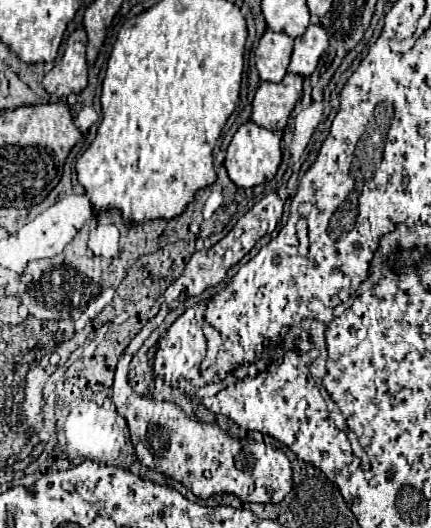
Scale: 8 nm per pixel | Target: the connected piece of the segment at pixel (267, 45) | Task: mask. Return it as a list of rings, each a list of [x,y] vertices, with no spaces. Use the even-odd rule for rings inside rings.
[[[267,29],[255,49],[255,67],[261,81],[279,83],[287,73],[291,51],[293,39],[289,35]]]

